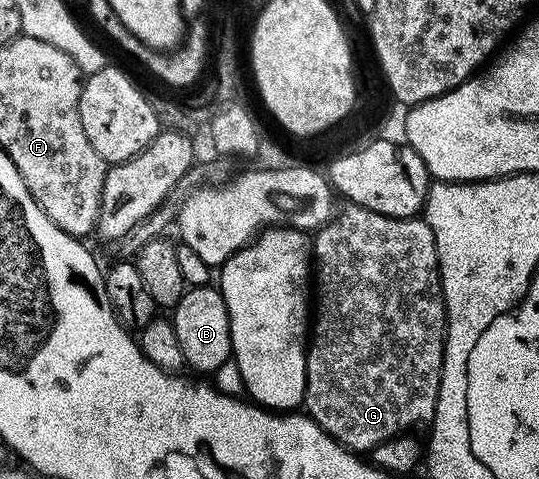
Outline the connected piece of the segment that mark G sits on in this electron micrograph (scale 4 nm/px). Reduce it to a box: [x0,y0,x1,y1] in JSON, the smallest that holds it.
[303,202,447,453]

